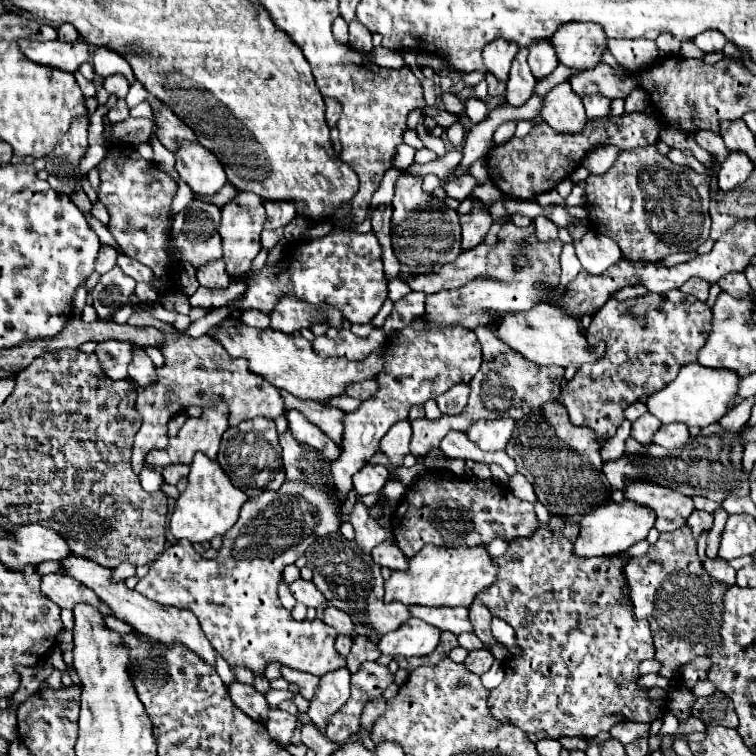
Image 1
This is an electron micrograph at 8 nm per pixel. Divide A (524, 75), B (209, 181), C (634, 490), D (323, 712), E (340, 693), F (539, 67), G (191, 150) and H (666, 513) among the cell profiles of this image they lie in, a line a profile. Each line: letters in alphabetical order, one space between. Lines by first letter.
A
B G
C H
D E
F

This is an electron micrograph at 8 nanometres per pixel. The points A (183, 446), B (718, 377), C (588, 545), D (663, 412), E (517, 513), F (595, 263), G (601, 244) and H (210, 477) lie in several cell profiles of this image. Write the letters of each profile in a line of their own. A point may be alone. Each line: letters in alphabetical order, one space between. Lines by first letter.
A
B D
C
E
F G
H

